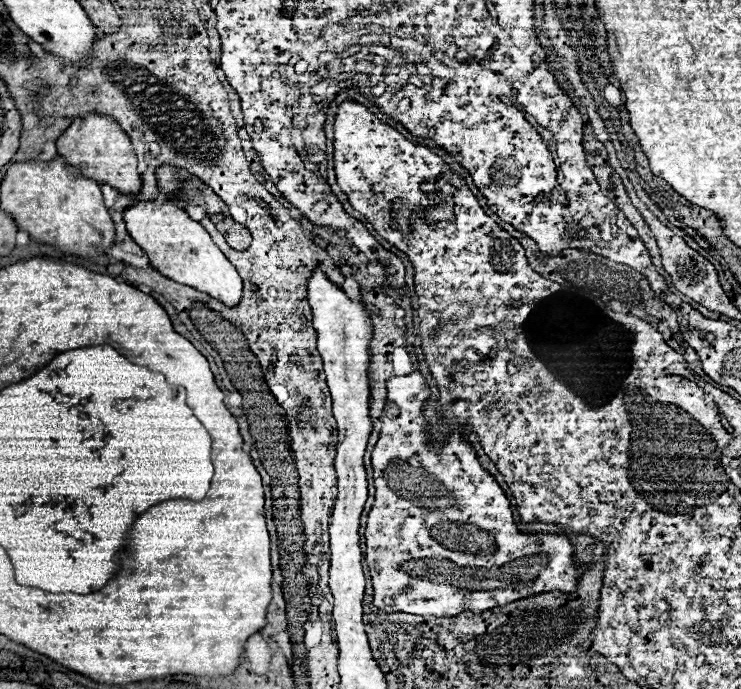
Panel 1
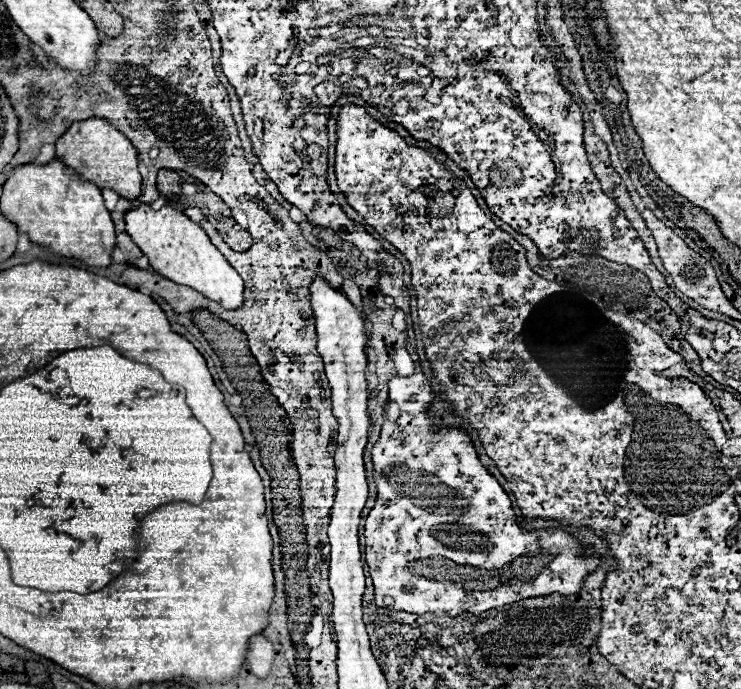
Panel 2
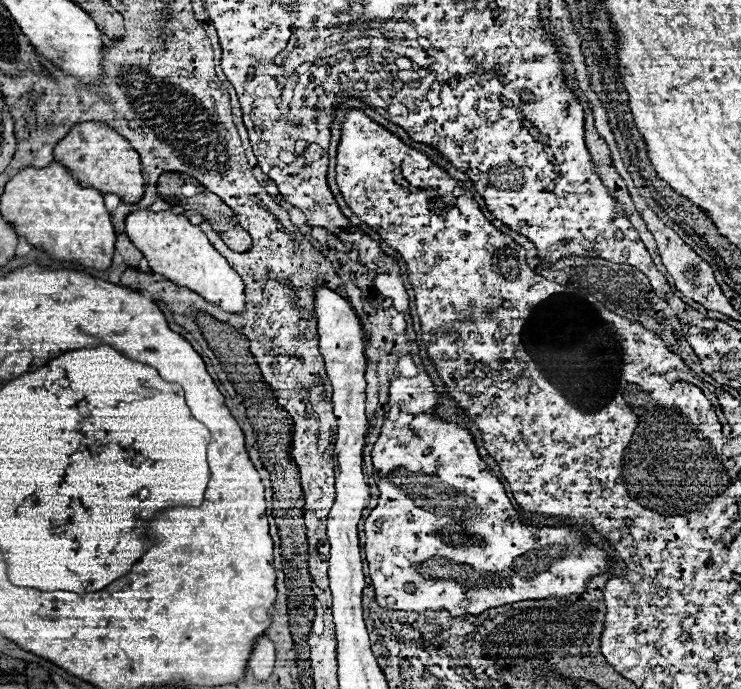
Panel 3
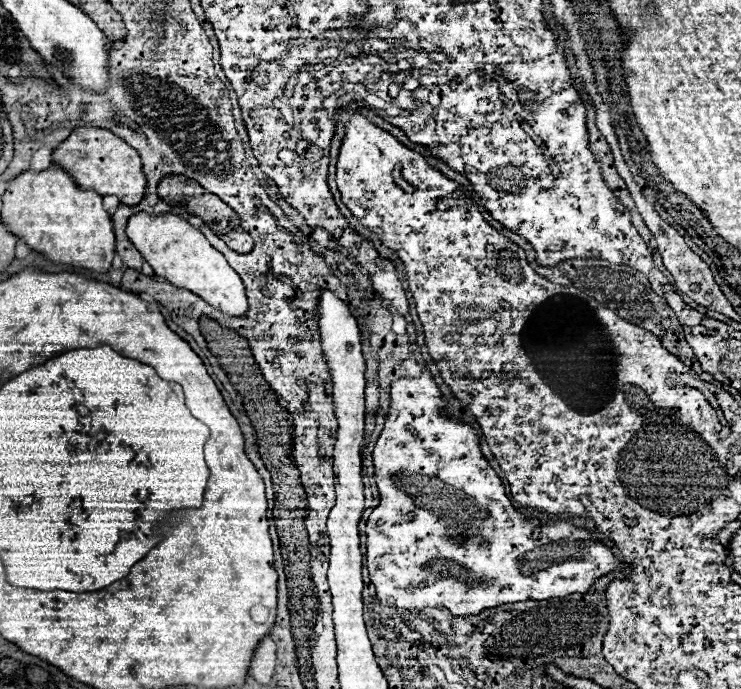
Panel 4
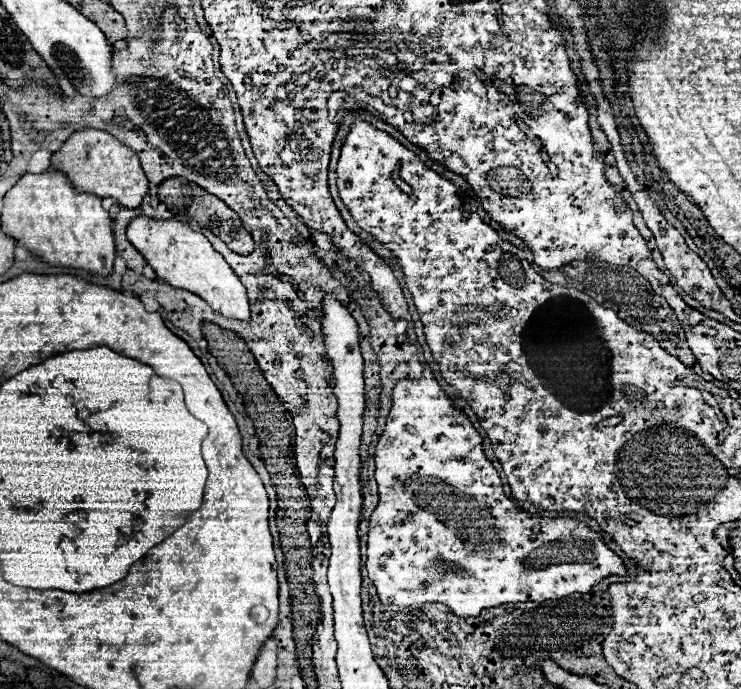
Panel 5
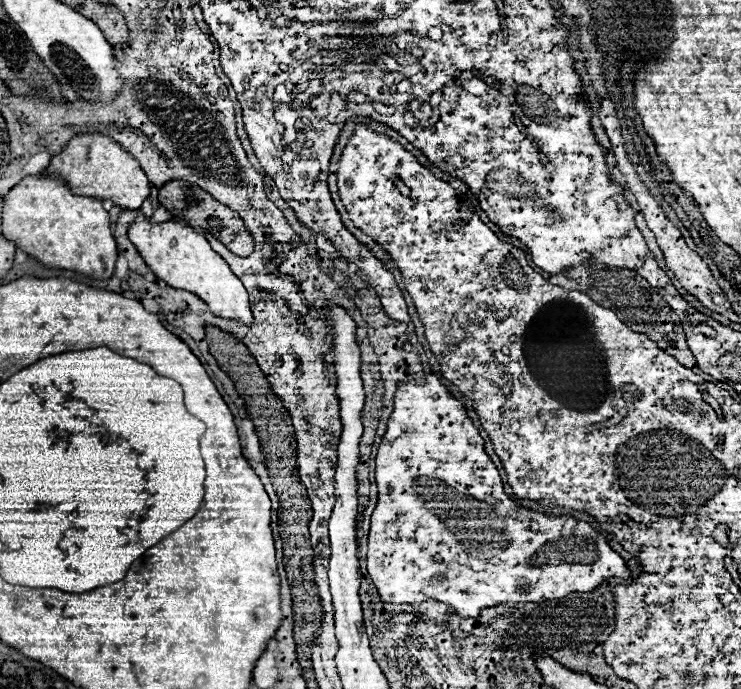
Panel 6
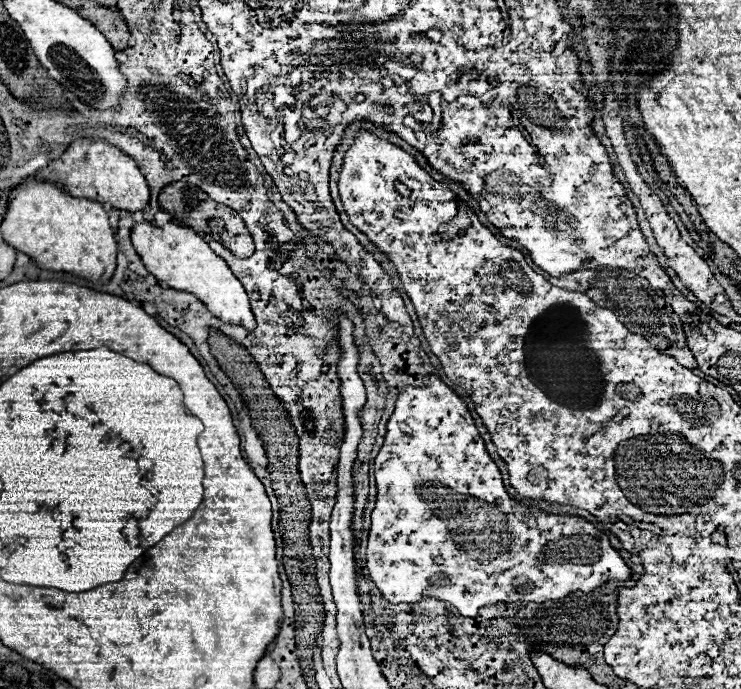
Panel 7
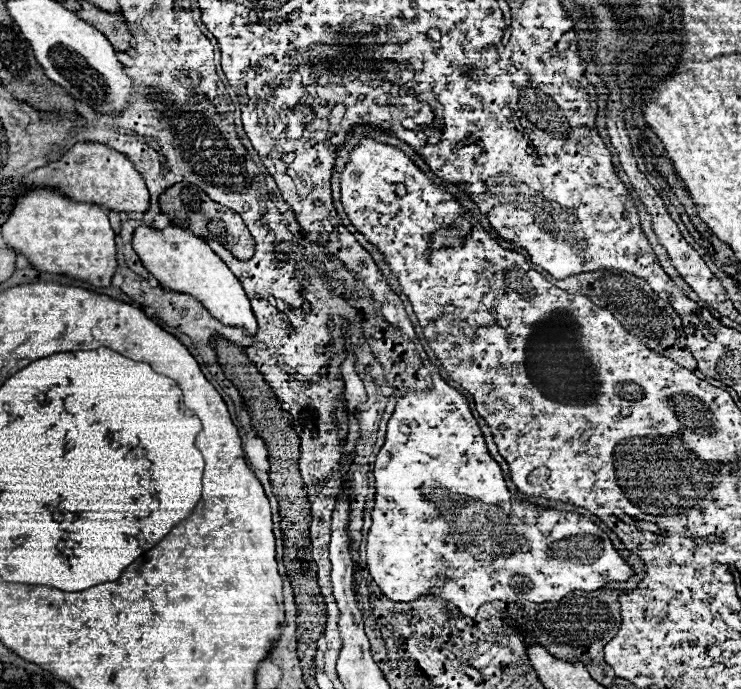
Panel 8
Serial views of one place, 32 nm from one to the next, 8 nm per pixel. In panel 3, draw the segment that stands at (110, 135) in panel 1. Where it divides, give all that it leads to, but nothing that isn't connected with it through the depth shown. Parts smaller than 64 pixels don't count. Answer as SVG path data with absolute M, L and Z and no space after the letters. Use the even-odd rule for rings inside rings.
M92 120L72 126L68 136L64 136L54 146L54 160L70 168L80 184L88 184L100 192L114 192L124 202L138 202L144 194L144 178L140 174L138 152L128 144L128 140L124 140L124 136L106 124Z

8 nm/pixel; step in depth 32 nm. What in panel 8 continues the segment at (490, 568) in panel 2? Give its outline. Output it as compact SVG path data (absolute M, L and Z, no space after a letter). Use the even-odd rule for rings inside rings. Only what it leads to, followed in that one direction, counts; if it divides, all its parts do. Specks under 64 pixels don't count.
M438 374L432 376L432 388L428 388L428 392L400 396L396 410L394 410L392 418L388 420L386 442L380 448L376 462L374 462L374 478L376 478L376 506L372 510L372 526L368 530L368 540L366 540L366 564L368 564L368 572L370 572L372 580L384 592L384 596L392 602L414 602L420 596L432 594L432 596L452 602L464 616L474 618L476 610L486 602L494 602L494 600L504 600L504 602L526 600L526 602L536 602L536 604L556 602L574 590L594 592L614 580L626 582L634 574L634 570L626 564L626 560L614 550L614 546L610 544L610 538L588 518L572 514L572 512L542 510L530 502L518 502L516 496L512 492L508 492L508 488L504 484L502 470L500 470L498 462L492 460L492 456L484 444L480 426L476 424L466 398L458 390L448 386Z

